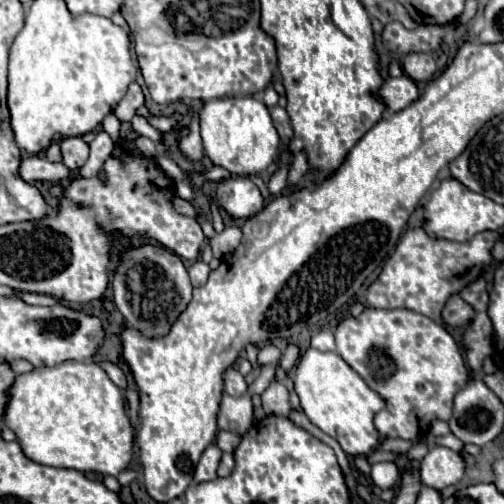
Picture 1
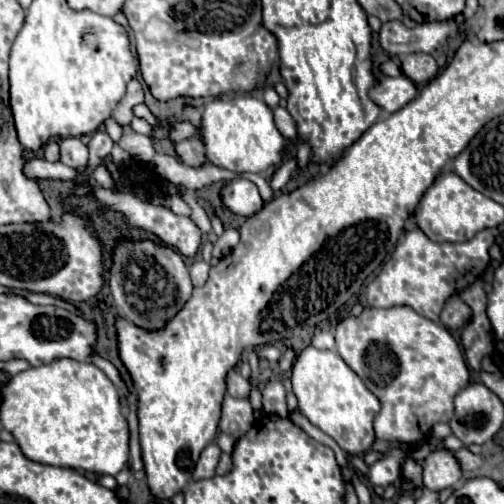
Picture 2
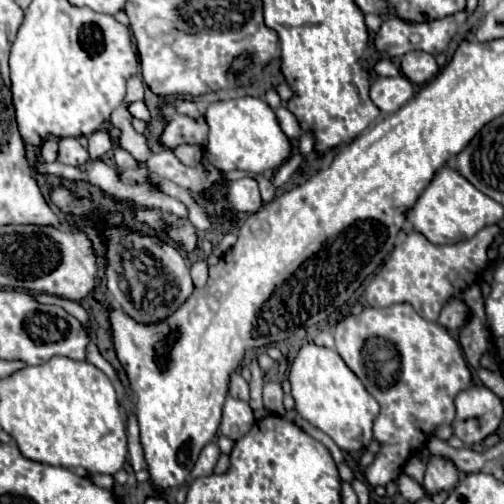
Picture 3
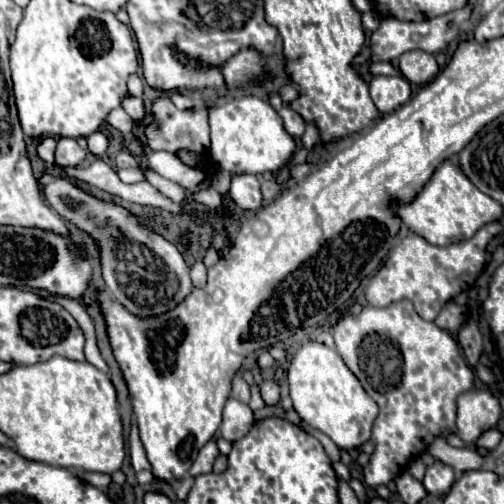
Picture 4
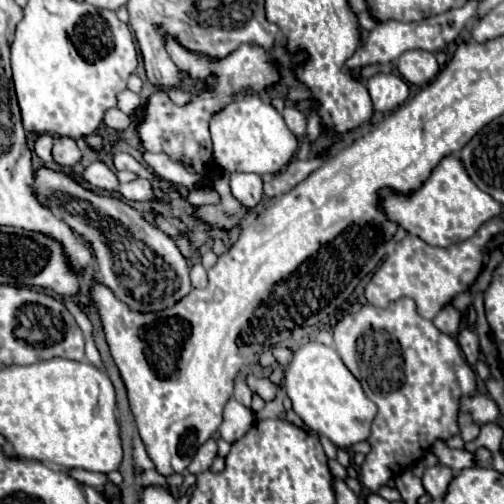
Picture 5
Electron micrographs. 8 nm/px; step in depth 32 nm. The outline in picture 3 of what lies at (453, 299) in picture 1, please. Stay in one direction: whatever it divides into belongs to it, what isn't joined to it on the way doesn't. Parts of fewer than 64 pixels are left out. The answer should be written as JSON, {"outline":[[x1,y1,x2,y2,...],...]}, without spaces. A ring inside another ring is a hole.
{"outline":[[452,298,452,300,448,300,448,304,442,308,442,312,440,312,440,316,438,316,438,324,440,326,444,326,446,330,458,330,458,328,462,328,464,326,464,322,466,322,466,318,468,318,468,306,464,304,464,302,460,302,460,300,456,300,456,298]]}

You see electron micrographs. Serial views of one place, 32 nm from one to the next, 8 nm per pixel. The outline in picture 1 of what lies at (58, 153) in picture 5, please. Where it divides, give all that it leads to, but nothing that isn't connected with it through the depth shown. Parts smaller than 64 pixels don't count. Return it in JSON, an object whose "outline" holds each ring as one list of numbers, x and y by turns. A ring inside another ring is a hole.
{"outline":[[64,138,60,142,62,148,62,162,74,172,82,168,88,160,88,144,82,138]]}

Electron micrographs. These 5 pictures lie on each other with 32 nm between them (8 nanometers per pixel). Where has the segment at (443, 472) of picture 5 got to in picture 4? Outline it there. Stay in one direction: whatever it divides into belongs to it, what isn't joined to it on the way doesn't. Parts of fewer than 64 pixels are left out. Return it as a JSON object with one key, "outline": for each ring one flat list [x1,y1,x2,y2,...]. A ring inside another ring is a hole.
{"outline":[[436,460,432,466,426,468,426,476,422,480,424,488,428,494,434,496,444,496,448,492,448,488,452,486,452,482,456,480,456,474,450,466,442,464,440,460]]}

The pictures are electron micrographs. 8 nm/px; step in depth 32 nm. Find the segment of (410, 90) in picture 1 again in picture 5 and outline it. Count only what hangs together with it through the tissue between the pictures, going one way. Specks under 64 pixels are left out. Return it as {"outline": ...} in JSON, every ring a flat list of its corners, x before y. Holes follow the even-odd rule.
{"outline":[[378,72,372,78,368,78,366,88,370,92,374,110,382,114,392,112,408,98,408,84,398,74]]}

